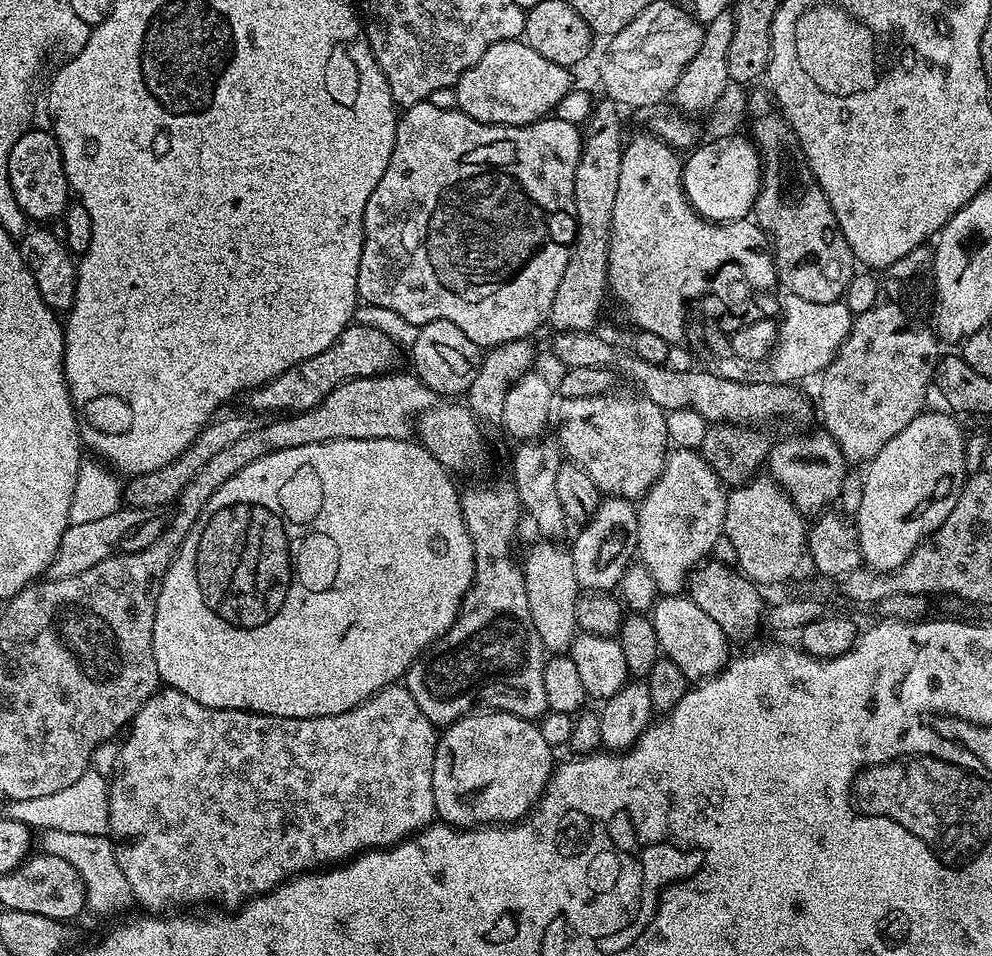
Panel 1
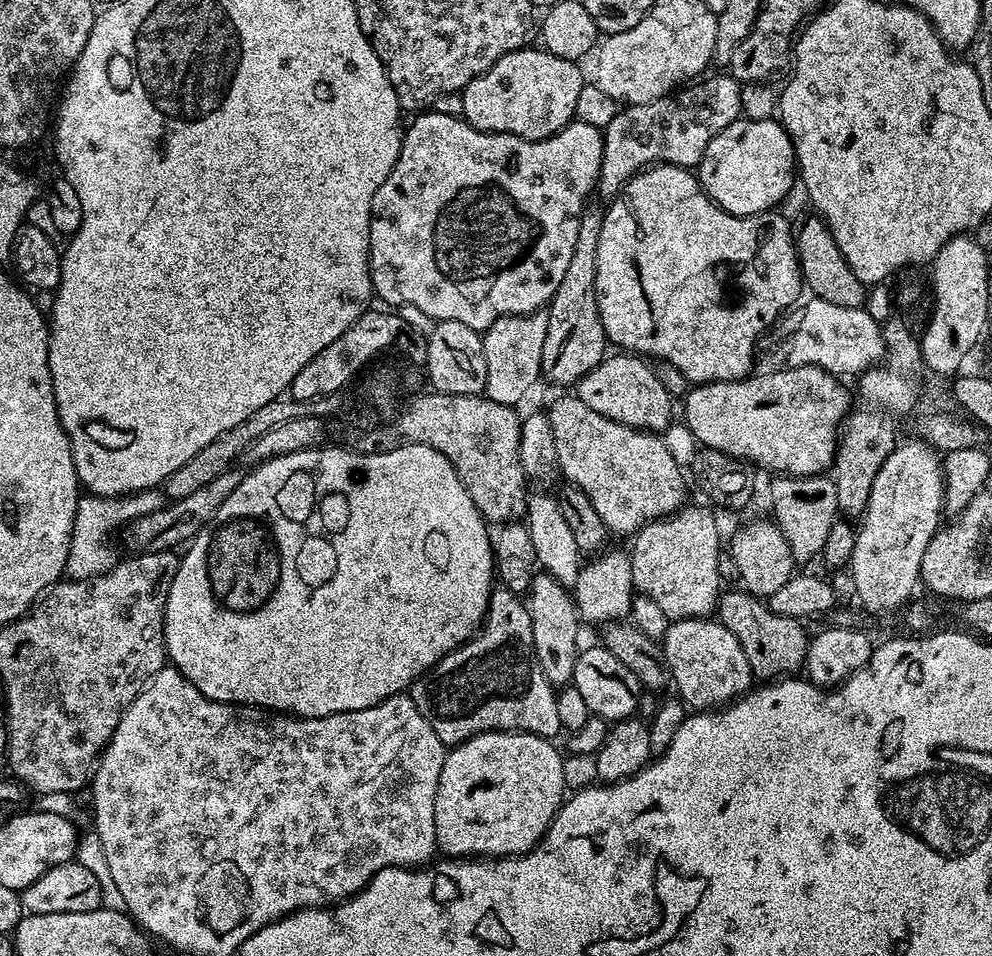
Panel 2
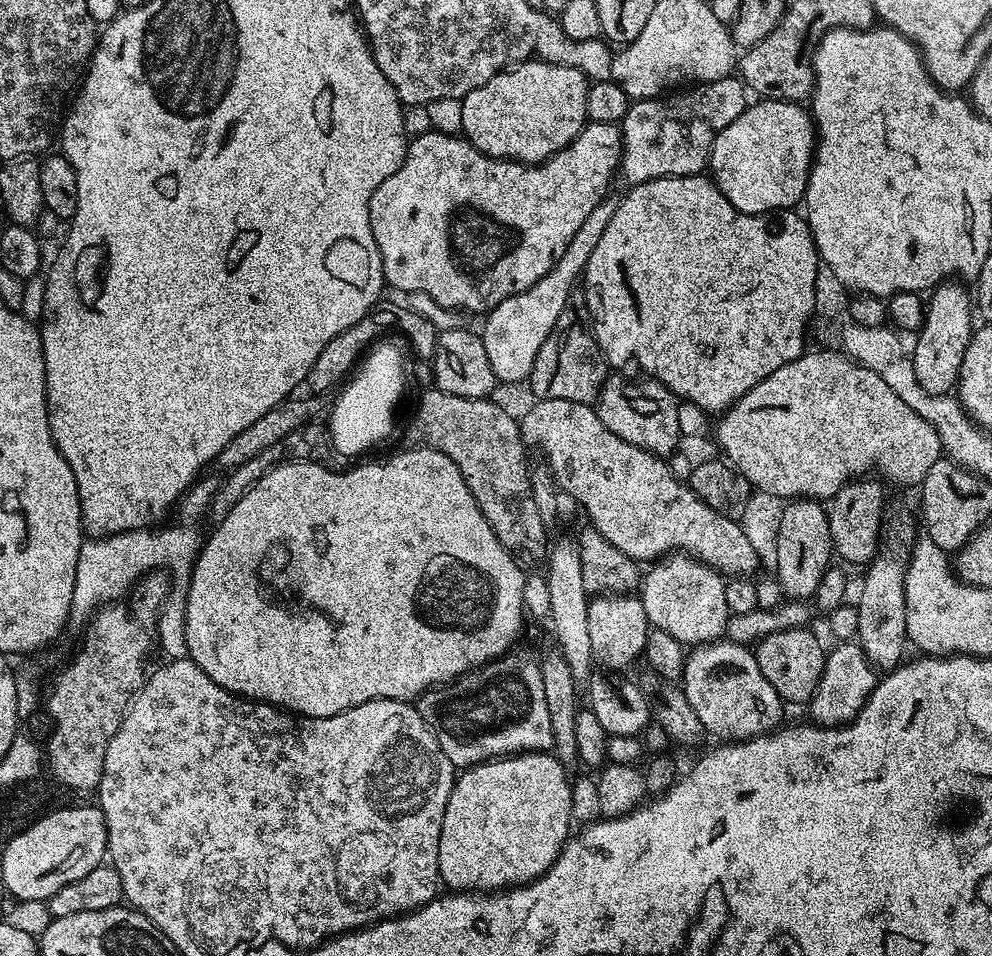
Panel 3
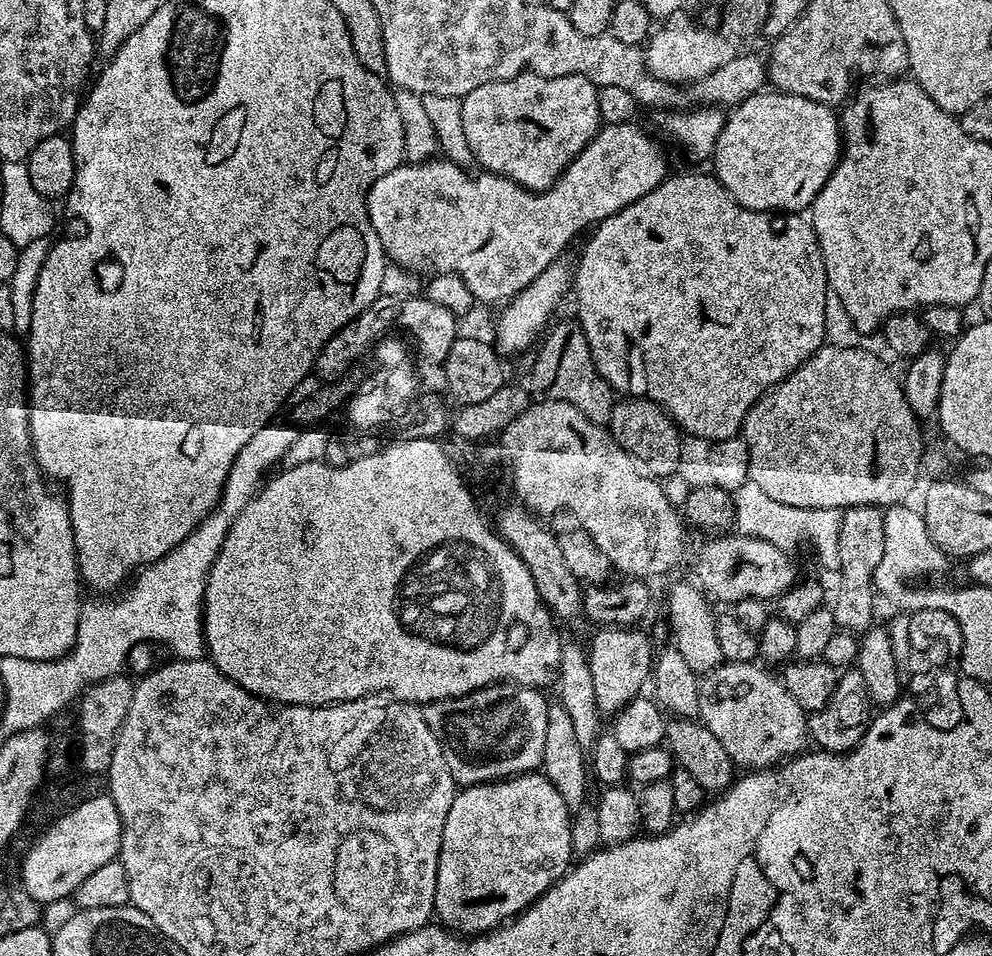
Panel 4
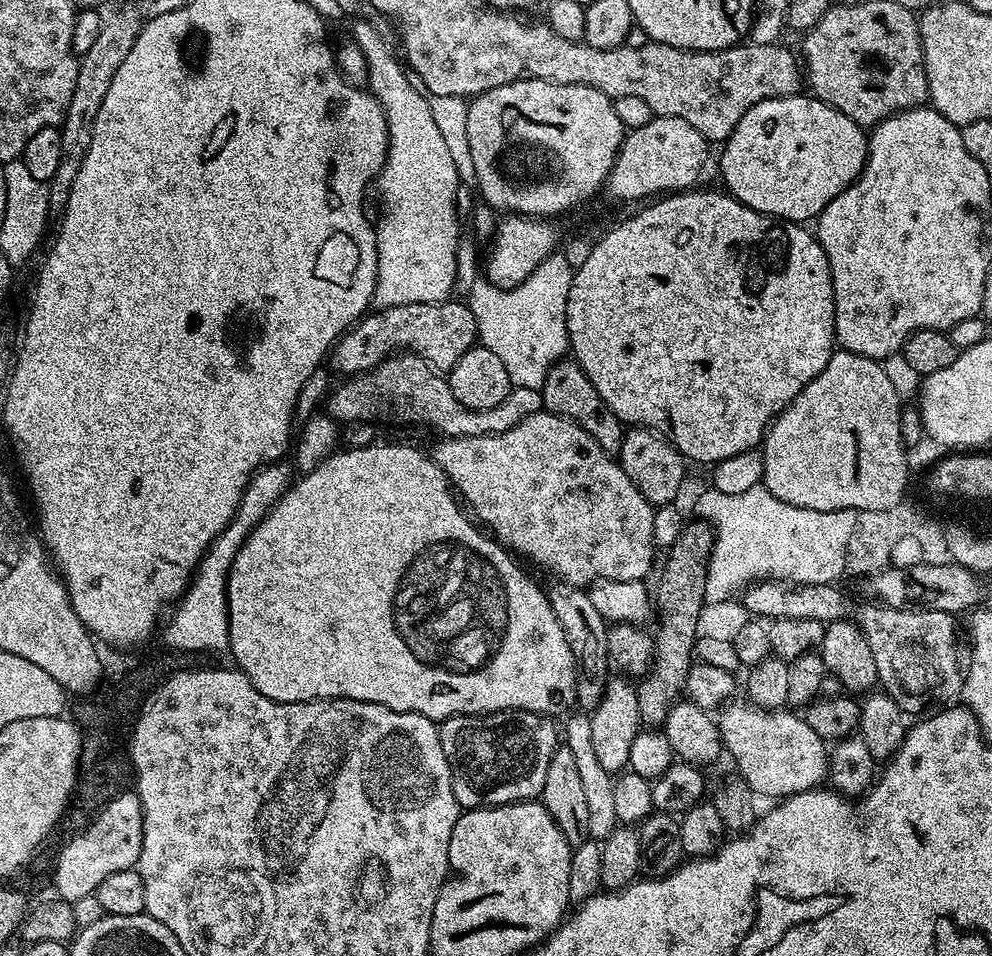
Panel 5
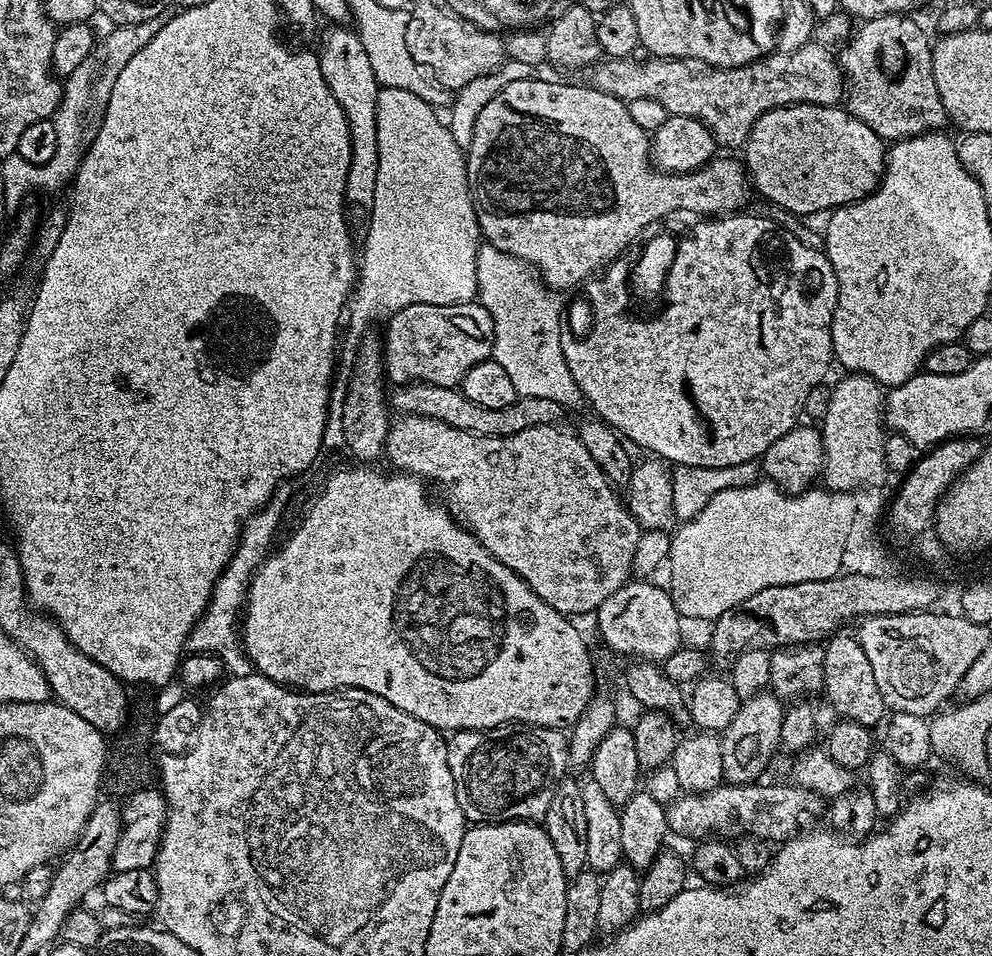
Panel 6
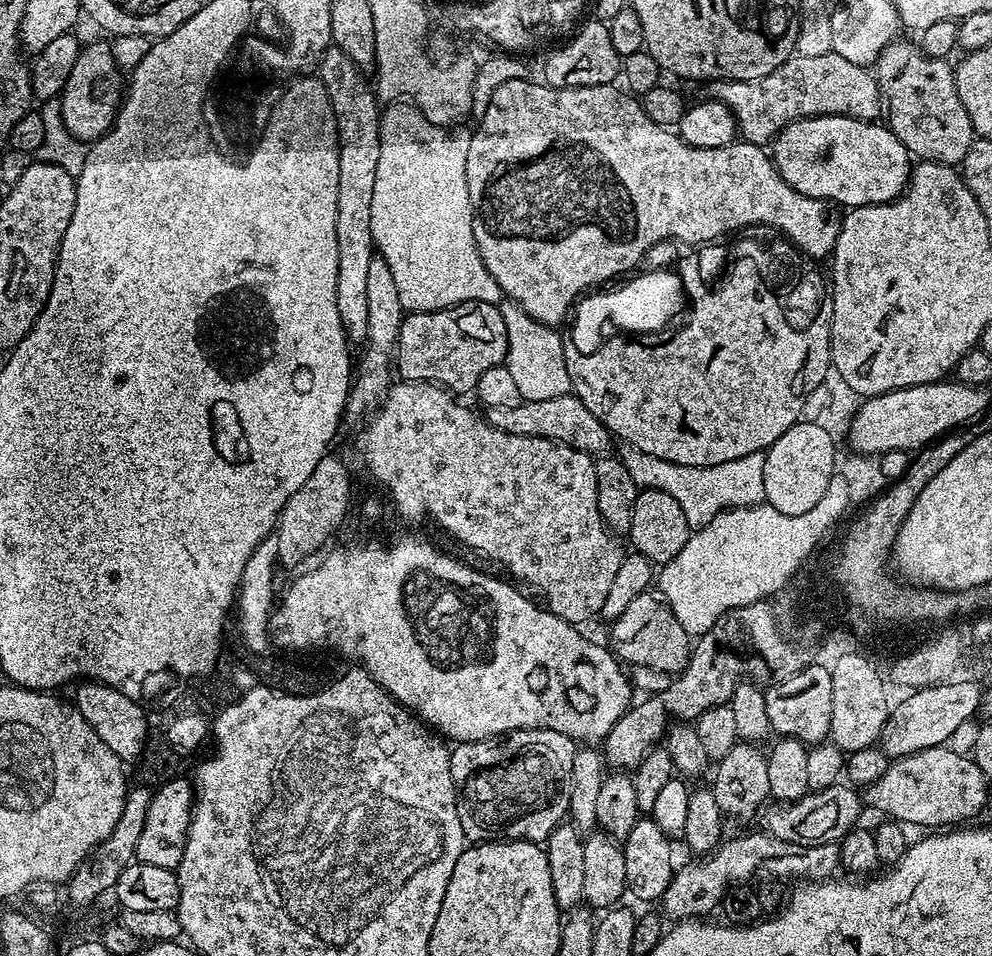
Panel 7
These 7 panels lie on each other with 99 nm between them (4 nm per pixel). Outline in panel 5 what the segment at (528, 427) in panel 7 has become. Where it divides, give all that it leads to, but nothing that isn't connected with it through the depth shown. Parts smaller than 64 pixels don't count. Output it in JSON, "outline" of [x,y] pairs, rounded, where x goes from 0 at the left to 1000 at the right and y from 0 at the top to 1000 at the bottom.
{"outline":[[[410,366],[388,372],[384,381],[372,385],[370,389],[361,389],[357,393],[350,394],[346,400],[348,402],[341,403],[336,410],[334,407],[329,414],[330,433],[344,445],[355,444],[358,439],[379,439],[382,435],[399,434],[404,435],[407,439],[416,439],[419,444],[432,444],[433,447],[441,448],[445,452],[443,455],[448,458],[458,456],[478,458],[479,456],[506,454],[510,450],[522,446],[522,441],[526,441],[526,437],[534,437],[534,433],[545,430],[548,425],[544,407],[517,405],[516,411],[510,416],[506,416],[506,421],[502,421],[502,425],[498,425],[494,429],[474,429],[470,425],[466,425],[466,421],[462,421],[462,416],[458,416],[451,396],[443,388],[436,387],[418,368]]]}

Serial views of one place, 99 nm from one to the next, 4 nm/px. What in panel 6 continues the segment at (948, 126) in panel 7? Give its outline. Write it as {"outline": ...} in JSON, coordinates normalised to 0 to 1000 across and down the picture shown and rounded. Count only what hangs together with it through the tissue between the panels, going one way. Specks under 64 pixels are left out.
{"outline":[[[898,13],[895,17],[882,17],[879,21],[870,22],[862,30],[861,37],[848,49],[845,54],[847,70],[851,72],[853,81],[853,112],[860,121],[864,121],[869,128],[873,128],[873,132],[877,132],[877,136],[881,136],[881,140],[885,140],[888,146],[892,149],[902,149],[912,142],[928,142],[931,138],[946,138],[957,129],[956,116],[954,111],[950,109],[950,103],[946,98],[946,86],[942,84],[942,69],[940,68],[940,46],[935,38],[919,22],[920,18],[915,15],[906,13]]]}

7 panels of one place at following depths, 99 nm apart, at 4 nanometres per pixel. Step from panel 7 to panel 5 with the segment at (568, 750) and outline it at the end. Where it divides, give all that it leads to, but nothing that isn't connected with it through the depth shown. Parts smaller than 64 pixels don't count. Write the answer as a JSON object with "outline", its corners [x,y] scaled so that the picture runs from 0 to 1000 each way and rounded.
{"outline":[[[494,745],[486,749],[455,749],[443,754],[446,785],[454,805],[460,803],[458,835],[465,846],[497,845],[521,841],[523,837],[539,837],[550,822],[550,804],[563,780],[563,762],[551,748],[542,745]]]}

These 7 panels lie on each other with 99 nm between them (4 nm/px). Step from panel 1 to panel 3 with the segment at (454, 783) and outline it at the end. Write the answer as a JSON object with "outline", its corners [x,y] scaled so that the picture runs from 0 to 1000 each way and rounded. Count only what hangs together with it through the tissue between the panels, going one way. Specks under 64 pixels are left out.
{"outline":[[[549,785],[546,787],[522,787],[514,791],[492,795],[488,799],[479,799],[477,803],[467,804],[461,811],[460,820],[456,823],[456,829],[450,839],[450,851],[446,851],[446,877],[442,877],[442,910],[444,911],[445,922],[449,926],[452,924],[451,928],[456,931],[491,935],[535,925],[547,912],[552,912],[574,878],[575,869],[573,870],[573,865],[578,865],[579,862],[577,848],[575,847],[577,821],[575,812],[569,809],[568,802],[570,803],[570,800],[555,786]]]}

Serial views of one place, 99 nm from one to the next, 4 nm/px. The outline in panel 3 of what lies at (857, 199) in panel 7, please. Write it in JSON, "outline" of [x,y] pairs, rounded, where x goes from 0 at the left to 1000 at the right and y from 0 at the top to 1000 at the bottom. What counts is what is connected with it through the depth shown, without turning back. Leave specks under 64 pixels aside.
{"outline":[[[769,103],[761,107],[720,144],[713,175],[726,202],[746,222],[794,220],[809,210],[815,197],[823,135],[809,108]]]}

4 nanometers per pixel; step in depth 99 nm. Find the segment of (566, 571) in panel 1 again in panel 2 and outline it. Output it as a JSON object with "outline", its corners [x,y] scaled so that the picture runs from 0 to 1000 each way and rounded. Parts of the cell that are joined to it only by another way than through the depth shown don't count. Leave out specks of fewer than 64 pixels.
{"outline":[[[544,596],[532,615],[530,631],[534,642],[534,659],[538,663],[538,684],[542,688],[542,697],[546,697],[550,713],[560,722],[576,717],[579,692],[587,678],[587,650],[585,641],[581,639],[578,620],[563,610],[557,603]]]}

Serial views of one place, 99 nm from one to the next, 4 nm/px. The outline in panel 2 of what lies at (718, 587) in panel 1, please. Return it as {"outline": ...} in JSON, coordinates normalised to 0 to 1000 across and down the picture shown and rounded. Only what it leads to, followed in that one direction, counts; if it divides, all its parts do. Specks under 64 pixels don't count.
{"outline":[[[749,617],[731,618],[724,629],[724,649],[744,667],[759,708],[766,710],[767,707],[767,712],[777,713],[783,709],[801,708],[809,700],[817,661],[810,658],[814,656],[807,650],[792,646],[792,642],[780,642],[767,624],[757,623]]]}

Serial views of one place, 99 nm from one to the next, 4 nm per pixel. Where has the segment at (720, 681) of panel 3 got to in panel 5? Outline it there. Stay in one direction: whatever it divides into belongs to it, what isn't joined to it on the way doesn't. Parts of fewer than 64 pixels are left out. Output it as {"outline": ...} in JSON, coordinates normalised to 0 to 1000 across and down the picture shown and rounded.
{"outline":[[[748,732],[733,735],[723,750],[726,773],[729,783],[738,791],[744,801],[747,815],[755,821],[761,832],[780,835],[779,837],[794,836],[802,829],[815,828],[826,823],[835,811],[835,780],[834,777],[818,764],[815,756],[801,744],[789,742],[766,742],[755,733]]]}

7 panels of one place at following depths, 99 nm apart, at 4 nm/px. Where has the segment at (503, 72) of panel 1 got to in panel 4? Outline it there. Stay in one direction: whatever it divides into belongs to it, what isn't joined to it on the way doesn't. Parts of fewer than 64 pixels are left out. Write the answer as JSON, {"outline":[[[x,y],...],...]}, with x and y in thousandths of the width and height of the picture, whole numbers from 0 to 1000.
{"outline":[[[530,74],[516,84],[490,86],[466,103],[466,137],[487,179],[509,184],[535,201],[549,201],[573,176],[585,158],[601,143],[607,133],[603,119],[603,93],[586,79],[543,79]]]}

